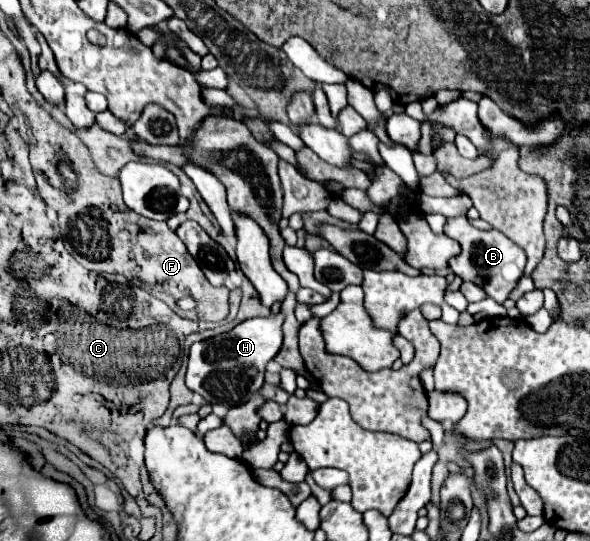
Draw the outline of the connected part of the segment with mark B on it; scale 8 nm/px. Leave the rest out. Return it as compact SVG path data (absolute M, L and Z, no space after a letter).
M466 215L452 217L446 221L444 233L452 239L456 239L462 245L462 253L454 259L450 259L450 269L462 277L464 281L472 281L480 285L488 297L492 297L496 303L504 303L510 295L510 291L516 287L518 279L524 275L524 265L526 265L526 255L520 247L516 247L504 233L492 229L492 231L480 231L476 229Z

